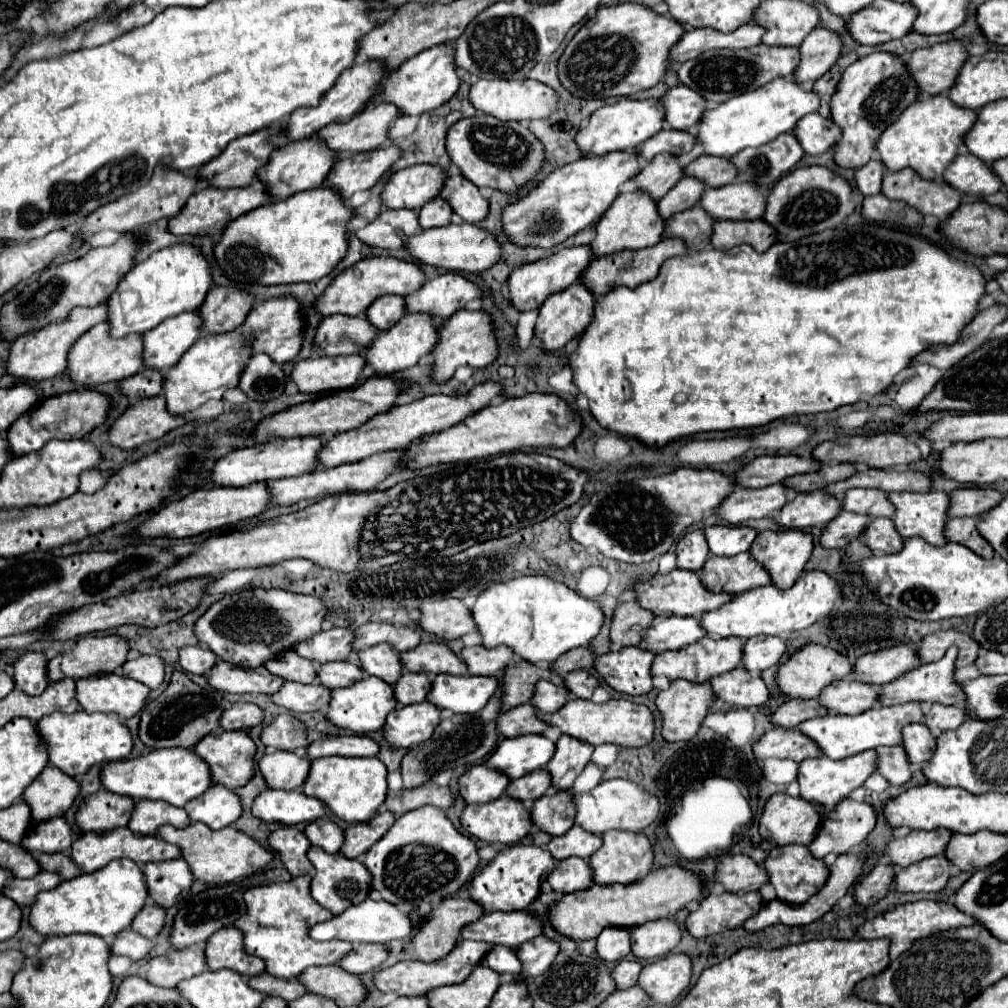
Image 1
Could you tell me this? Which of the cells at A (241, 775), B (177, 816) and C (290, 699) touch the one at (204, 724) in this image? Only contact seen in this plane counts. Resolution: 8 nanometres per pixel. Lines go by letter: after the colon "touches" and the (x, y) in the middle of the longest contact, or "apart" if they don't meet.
A: touches (204, 736)
B: apart
C: apart

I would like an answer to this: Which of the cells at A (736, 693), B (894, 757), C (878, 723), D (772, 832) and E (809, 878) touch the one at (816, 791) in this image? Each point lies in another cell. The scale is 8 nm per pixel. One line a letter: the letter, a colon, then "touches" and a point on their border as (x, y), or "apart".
A: apart
B: touches (874, 760)
C: touches (846, 757)
D: touches (813, 803)
E: apart

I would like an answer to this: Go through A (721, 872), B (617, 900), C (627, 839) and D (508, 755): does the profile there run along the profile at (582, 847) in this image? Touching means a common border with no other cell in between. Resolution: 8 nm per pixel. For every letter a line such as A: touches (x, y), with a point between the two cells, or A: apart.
A: apart
B: apart
C: touches (597, 848)
D: apart

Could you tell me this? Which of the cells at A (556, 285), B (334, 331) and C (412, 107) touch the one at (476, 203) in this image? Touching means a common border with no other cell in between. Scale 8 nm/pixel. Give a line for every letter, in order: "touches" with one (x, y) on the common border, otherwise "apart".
A: apart
B: apart
C: apart

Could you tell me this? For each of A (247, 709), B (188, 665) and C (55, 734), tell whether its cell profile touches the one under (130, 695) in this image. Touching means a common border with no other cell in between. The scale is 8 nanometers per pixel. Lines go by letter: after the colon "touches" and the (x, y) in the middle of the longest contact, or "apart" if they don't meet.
A: apart
B: apart
C: touches (102, 712)

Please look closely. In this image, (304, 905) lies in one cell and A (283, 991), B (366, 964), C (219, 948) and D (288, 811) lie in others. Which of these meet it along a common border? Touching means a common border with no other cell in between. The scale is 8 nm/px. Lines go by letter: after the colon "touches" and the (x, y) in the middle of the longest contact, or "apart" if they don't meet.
A: touches (277, 976)
B: touches (346, 953)
C: touches (244, 949)
D: apart

